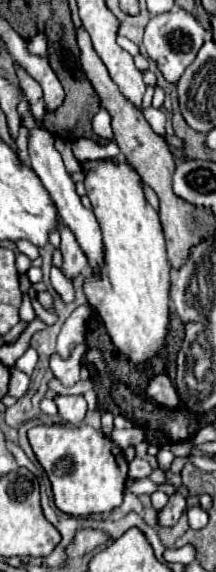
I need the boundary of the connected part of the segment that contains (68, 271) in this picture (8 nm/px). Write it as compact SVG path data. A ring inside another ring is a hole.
M60 224L60 236L62 236L62 244L60 244L60 250L62 250L62 256L64 256L64 264L62 264L62 274L70 280L74 280L86 266L86 256L84 252L80 250L74 234L64 226Z

